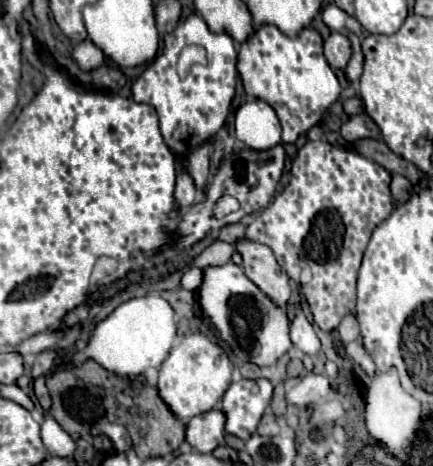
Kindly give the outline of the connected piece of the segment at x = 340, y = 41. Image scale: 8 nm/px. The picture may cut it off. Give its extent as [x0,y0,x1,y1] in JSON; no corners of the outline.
[324,32,352,70]

